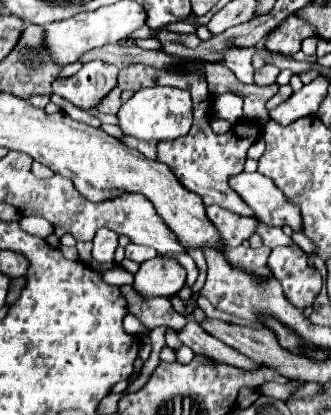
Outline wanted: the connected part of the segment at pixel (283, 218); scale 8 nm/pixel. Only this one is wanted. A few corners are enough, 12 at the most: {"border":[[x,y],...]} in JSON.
{"border":[[236,174],[230,188],[268,226],[300,230],[298,206],[270,178]]}

